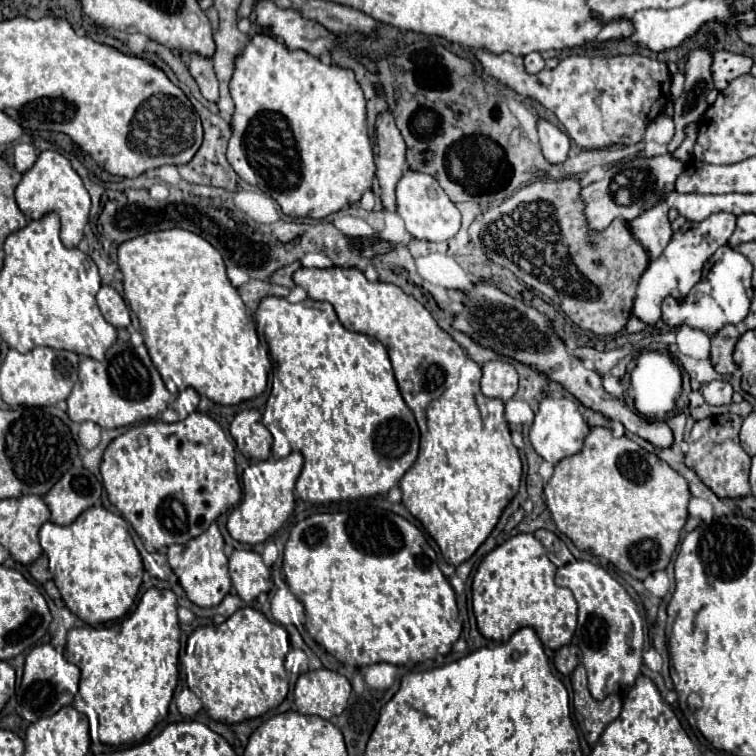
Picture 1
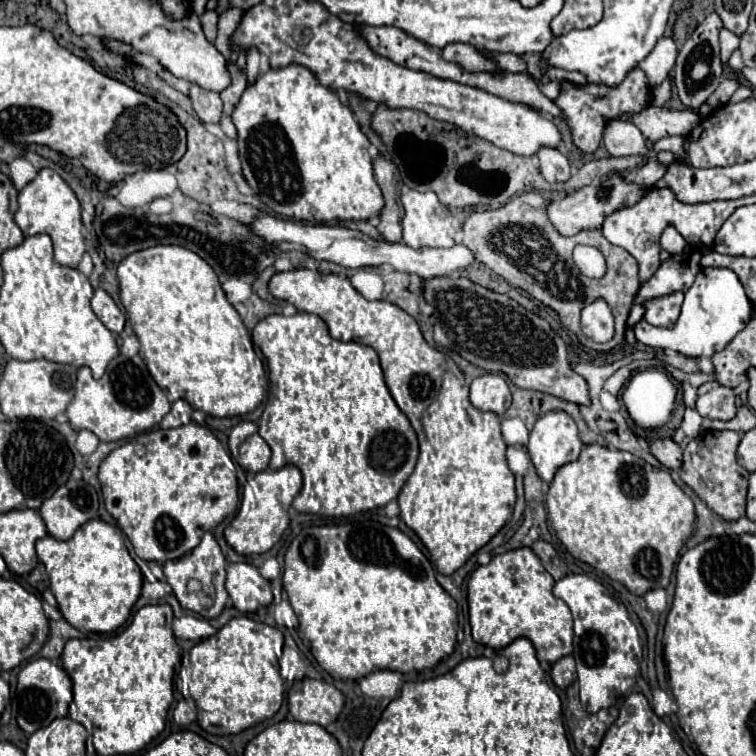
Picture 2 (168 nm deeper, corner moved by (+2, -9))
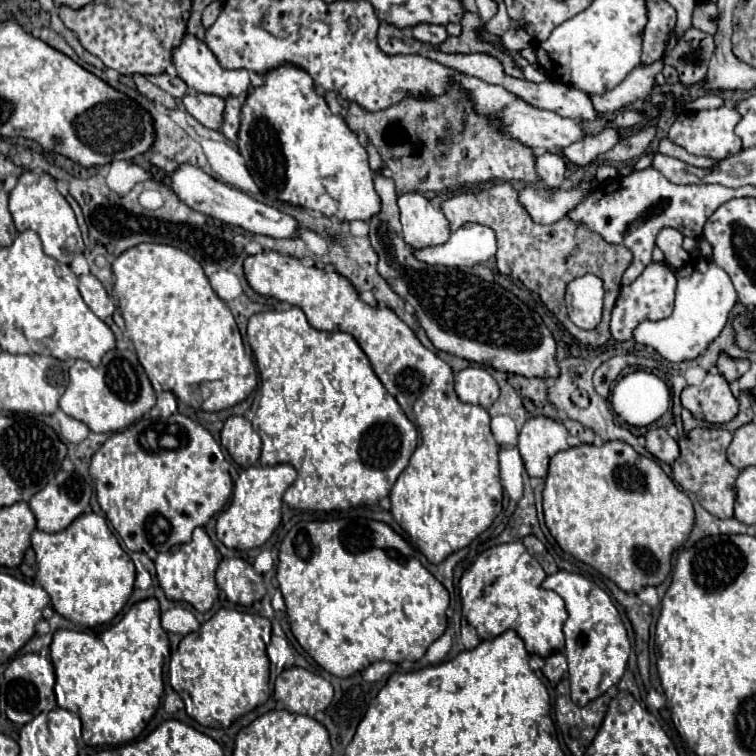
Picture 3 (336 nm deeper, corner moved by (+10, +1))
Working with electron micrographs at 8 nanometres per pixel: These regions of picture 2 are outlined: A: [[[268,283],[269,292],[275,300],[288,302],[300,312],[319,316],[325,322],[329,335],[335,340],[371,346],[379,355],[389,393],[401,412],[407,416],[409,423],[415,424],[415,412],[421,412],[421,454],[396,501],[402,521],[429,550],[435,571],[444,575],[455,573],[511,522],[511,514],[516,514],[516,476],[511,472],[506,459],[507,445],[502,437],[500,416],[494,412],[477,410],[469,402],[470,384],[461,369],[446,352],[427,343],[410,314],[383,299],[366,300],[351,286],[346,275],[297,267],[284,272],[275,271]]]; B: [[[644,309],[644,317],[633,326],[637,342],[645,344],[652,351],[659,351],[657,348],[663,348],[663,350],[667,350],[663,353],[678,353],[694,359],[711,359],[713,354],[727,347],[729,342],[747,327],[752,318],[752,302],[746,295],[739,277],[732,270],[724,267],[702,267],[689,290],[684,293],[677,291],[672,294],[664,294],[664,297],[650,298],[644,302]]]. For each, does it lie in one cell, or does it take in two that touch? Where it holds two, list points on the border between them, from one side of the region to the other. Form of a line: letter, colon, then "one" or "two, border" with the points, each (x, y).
A: one
B: two, border (684, 293), (680, 313), (672, 326), (656, 326), (648, 323), (643, 317)

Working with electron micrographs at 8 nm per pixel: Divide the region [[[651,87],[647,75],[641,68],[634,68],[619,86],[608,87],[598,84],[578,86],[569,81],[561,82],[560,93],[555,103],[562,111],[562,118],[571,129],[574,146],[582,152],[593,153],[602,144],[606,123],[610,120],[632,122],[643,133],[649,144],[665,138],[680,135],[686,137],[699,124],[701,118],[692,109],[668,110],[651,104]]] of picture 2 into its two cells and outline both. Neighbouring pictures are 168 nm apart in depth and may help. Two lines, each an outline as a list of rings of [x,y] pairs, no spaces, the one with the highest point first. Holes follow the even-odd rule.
[[[634,68],[619,86],[608,87],[598,84],[578,86],[569,81],[561,82],[560,93],[555,103],[562,111],[562,118],[571,129],[574,146],[582,152],[593,153],[602,144],[606,123],[618,114],[636,113],[649,106],[651,101],[651,87],[647,75],[641,68]]]
[[[650,103],[640,112],[618,114],[611,120],[632,122],[641,130],[647,142],[653,144],[665,136],[686,137],[699,124],[701,118],[692,109],[668,110]]]

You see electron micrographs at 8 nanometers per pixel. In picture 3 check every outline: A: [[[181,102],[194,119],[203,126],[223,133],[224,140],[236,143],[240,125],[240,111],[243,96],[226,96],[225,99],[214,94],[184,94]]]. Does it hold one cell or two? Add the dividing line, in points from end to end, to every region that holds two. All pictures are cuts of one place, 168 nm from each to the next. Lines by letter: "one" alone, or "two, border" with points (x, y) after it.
A: two, border (225, 99), (221, 113), (220, 129)

